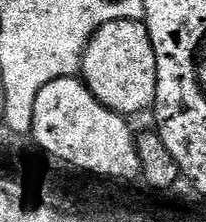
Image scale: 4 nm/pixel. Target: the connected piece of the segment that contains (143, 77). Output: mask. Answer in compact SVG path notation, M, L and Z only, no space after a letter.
M111 21L103 25L91 37L87 45L85 55L81 59L80 78L83 80L96 99L103 106L111 109L116 115L134 117L140 111L148 112L155 101L155 89L157 88L157 62L155 61L155 49L151 45L149 30L145 27L144 22L136 23L135 21Z

